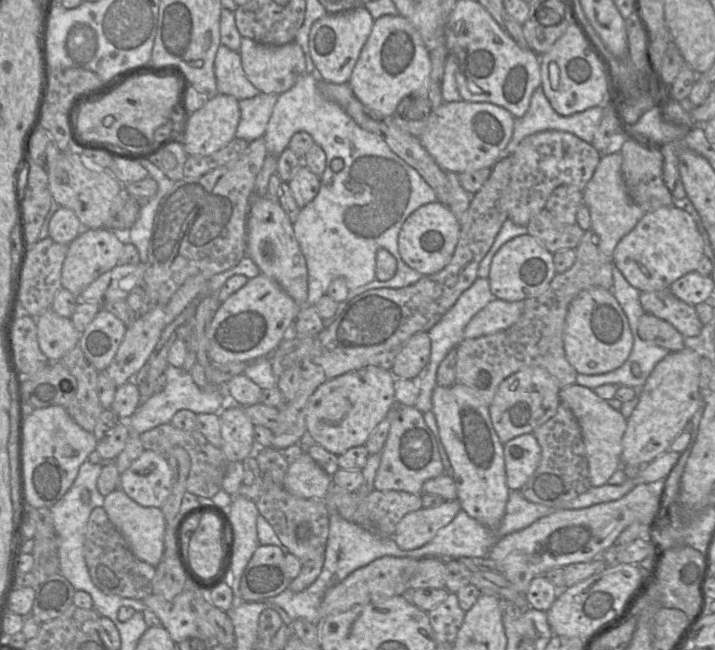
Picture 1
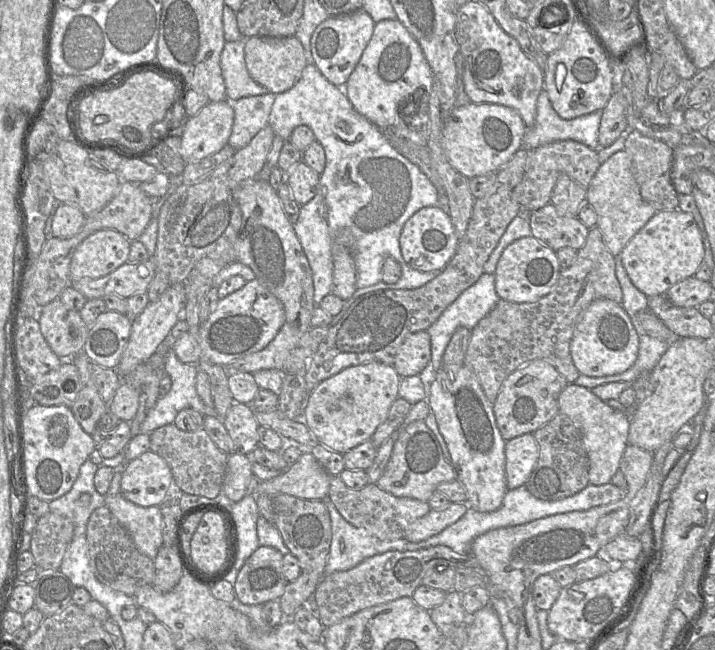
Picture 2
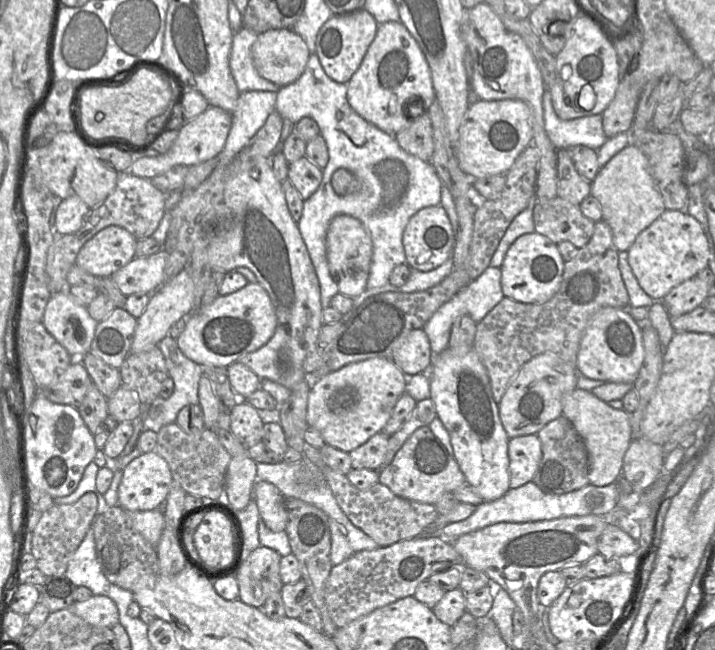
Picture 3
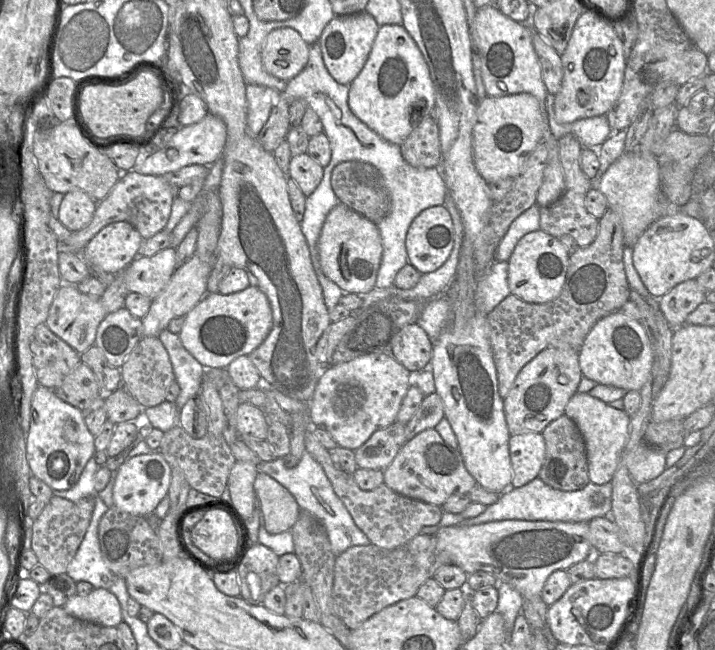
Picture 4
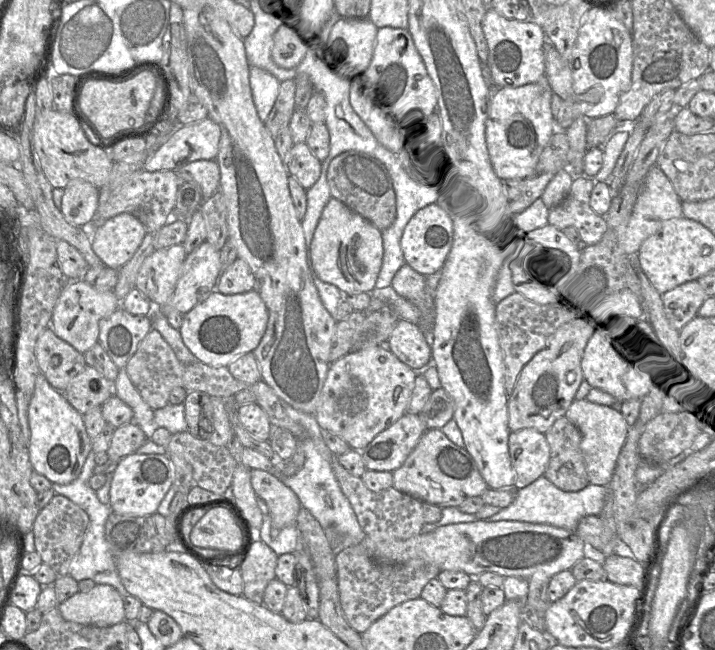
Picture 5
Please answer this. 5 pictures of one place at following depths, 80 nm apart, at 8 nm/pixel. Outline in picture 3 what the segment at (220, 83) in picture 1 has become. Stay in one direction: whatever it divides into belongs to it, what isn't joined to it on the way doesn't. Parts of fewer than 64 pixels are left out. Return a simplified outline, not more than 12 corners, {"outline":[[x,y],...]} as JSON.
{"outline":[[234,33],[230,70],[240,93],[281,87],[260,76],[252,46],[259,33]]}

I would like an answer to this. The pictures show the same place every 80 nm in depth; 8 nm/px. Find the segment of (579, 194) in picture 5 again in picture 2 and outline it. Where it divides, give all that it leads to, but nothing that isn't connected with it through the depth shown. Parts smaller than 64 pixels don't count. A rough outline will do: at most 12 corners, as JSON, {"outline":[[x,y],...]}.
{"outline":[[551,203],[529,213],[532,236],[554,251],[580,249],[589,232]]}

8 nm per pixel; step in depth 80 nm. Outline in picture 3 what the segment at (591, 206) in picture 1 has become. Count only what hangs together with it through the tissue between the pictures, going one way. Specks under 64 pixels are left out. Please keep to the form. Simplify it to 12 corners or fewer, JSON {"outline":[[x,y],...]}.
{"outline":[[628,144],[599,169],[600,202],[619,252],[666,210],[647,157]]}

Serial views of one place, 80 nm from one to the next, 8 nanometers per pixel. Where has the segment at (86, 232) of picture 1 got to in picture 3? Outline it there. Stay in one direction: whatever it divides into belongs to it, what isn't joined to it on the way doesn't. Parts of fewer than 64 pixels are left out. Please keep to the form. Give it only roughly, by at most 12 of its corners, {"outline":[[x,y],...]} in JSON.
{"outline":[[110,225],[79,250],[75,265],[110,277],[135,257],[137,239]]}

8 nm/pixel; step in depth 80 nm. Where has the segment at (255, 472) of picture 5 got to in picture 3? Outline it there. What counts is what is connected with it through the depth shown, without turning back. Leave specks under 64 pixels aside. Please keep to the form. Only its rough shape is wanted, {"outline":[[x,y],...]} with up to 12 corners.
{"outline":[[257,479],[258,511],[272,532],[285,531],[286,498],[275,485]]}

